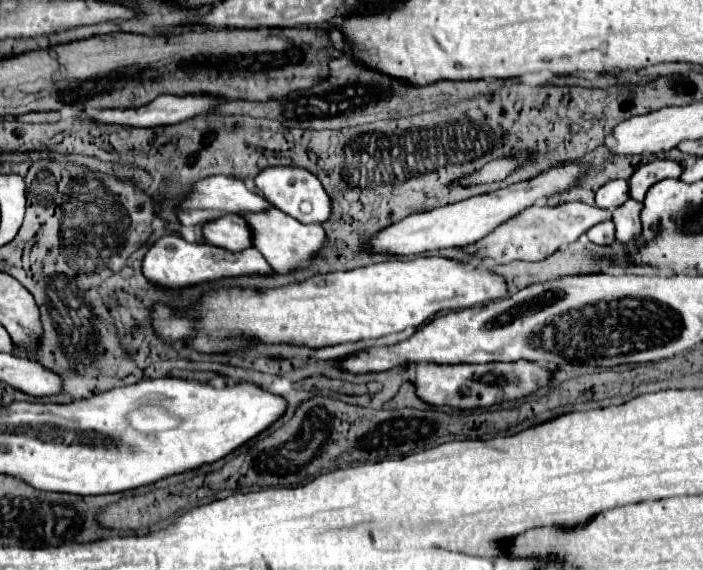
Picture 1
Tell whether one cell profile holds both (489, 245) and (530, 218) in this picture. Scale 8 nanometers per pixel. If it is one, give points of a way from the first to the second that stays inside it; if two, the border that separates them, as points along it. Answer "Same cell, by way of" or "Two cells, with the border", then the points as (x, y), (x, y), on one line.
Same cell, by way of (509, 227)

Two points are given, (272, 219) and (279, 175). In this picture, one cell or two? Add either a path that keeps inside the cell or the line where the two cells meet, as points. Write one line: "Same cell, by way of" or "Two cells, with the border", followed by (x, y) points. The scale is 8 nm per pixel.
Two cells, with the border (271, 207), (281, 210), (284, 214), (293, 216), (301, 223), (322, 225)

